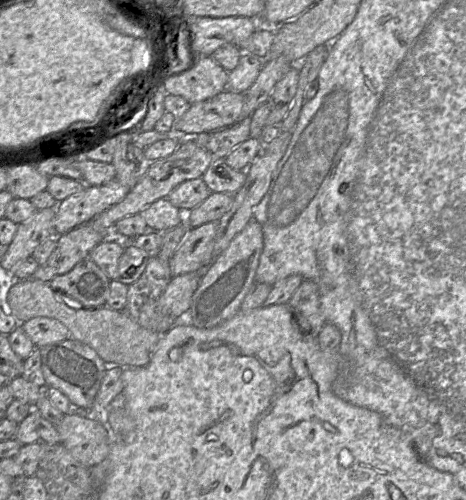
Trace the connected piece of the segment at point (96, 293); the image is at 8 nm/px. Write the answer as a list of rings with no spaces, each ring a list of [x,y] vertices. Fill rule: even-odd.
[[[89,257],[79,261],[70,271],[65,274],[55,276],[50,282],[50,286],[68,297],[74,302],[75,306],[83,308],[98,308],[105,306],[109,295],[111,279],[107,274]]]

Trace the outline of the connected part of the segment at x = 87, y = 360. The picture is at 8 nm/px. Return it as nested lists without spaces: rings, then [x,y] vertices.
[[[69,338],[40,348],[41,369],[46,387],[56,388],[72,405],[91,410],[100,389],[107,364],[90,346]]]

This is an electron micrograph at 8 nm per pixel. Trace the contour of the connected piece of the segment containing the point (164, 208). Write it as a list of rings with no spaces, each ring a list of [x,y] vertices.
[[[167,197],[151,203],[139,213],[149,231],[165,232],[180,225],[185,220],[185,213],[170,202]]]

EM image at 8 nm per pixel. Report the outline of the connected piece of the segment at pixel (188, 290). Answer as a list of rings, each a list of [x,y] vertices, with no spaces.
[[[189,272],[172,277],[160,297],[160,310],[162,313],[171,315],[176,319],[185,318],[200,279],[199,272]]]

